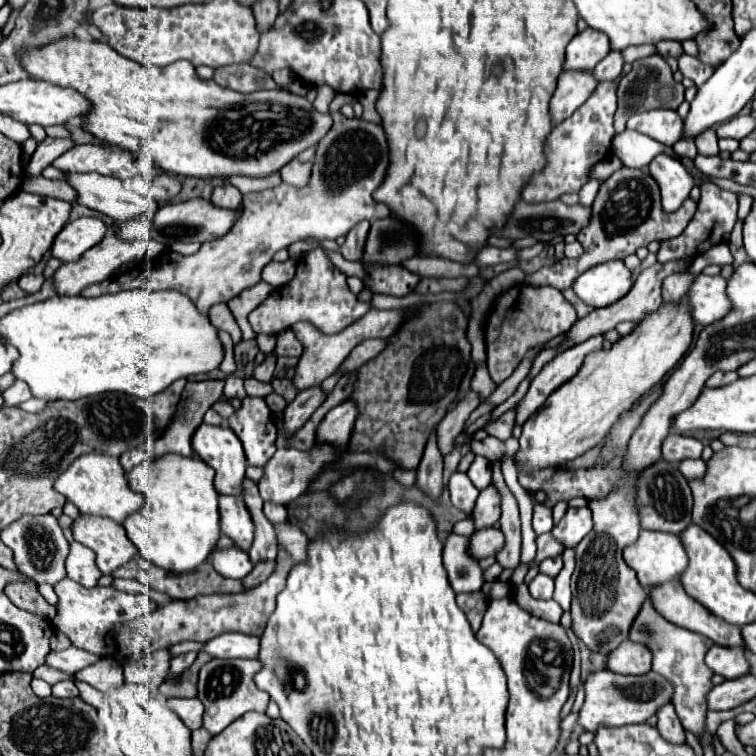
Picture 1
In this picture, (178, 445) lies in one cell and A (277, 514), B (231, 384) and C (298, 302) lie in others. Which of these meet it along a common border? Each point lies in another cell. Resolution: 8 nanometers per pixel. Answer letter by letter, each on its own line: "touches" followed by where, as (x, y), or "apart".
A: apart
B: touches (223, 388)
C: apart

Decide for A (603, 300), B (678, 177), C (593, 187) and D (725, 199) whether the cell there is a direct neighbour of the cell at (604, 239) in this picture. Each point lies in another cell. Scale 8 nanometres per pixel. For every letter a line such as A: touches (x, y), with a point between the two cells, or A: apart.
A: touches (594, 266)
B: touches (659, 195)
C: touches (597, 193)
D: touches (686, 227)

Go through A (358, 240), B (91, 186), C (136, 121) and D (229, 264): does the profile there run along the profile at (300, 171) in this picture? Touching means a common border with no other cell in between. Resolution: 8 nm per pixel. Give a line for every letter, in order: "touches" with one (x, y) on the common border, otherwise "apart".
A: apart
B: apart
C: touches (286, 163)
D: touches (307, 181)

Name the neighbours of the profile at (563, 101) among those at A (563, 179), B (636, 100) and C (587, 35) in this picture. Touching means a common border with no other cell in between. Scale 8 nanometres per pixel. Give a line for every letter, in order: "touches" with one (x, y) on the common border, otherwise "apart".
A: touches (578, 107)
B: apart
C: touches (578, 69)

